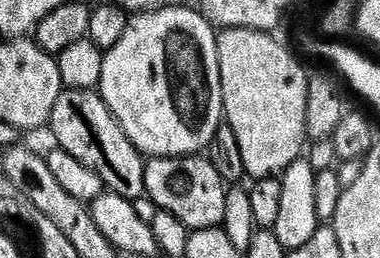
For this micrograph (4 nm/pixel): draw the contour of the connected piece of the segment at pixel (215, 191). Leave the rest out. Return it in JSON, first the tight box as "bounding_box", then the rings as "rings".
{"bounding_box":[143,155,229,232],"rings":[[[202,155],[156,156],[148,159],[143,169],[145,196],[156,204],[158,211],[175,215],[181,222],[185,222],[185,226],[192,232],[218,228],[222,225],[229,188],[210,159]]]}

